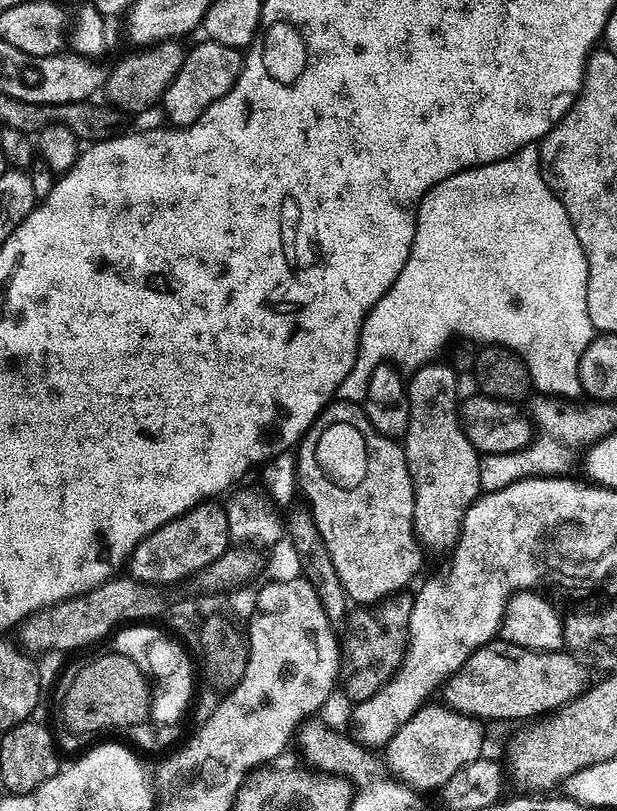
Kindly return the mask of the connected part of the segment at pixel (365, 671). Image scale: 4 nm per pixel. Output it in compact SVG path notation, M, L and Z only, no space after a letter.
M407 591L393 592L391 595L376 601L371 606L356 606L349 611L343 621L344 636L339 637L340 642L340 674L338 677L339 687L344 688L346 695L352 702L359 702L370 698L384 685L391 680L393 674L399 670L400 663L404 661L404 652L408 649L408 627L410 626L410 610L412 609L413 597L407 596Z

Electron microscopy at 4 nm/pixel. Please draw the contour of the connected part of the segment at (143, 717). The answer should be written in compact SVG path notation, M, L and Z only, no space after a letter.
M105 650L101 656L85 662L68 677L55 685L56 716L76 736L91 732L112 732L115 728L127 730L136 723L147 721L150 716L150 685L148 680L122 654Z

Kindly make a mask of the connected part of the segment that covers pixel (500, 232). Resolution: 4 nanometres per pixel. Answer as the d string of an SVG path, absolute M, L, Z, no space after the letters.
M536 144L522 146L522 150L518 150L505 160L478 164L475 168L462 170L435 184L417 204L416 229L414 230L414 242L410 246L410 258L406 258L406 266L402 266L402 274L398 274L398 278L394 278L394 286L390 286L390 290L386 290L386 294L376 303L374 310L370 310L370 314L362 326L356 361L350 374L346 374L346 378L342 382L338 393L339 399L347 400L350 404L363 403L370 375L374 374L374 366L391 362L395 367L413 372L424 364L435 361L442 348L444 350L453 338L473 340L480 346L511 348L517 351L528 368L529 381L535 389L537 387L542 392L548 392L544 394L560 398L579 397L581 390L580 379L577 378L577 368L586 346L596 335L593 323L590 322L589 311L586 308L587 277L588 263L586 254L582 250L582 242L578 242L578 234L574 234L574 226L570 222L570 214L566 214L566 206L562 206L562 202L553 194L550 186L544 180L540 169L540 149Z

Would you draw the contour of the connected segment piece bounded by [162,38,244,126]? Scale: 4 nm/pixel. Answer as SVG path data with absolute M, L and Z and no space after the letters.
M204 38L201 44L187 49L182 66L164 91L162 108L168 111L173 125L183 126L193 124L201 114L208 109L218 98L222 98L234 86L238 74L244 68L244 58L241 49L222 46L218 42Z

